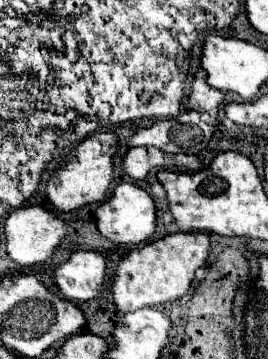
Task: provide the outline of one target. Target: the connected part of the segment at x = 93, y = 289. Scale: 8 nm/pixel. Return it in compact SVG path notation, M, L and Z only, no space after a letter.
M72 252L72 256L54 268L52 278L60 298L68 302L86 302L100 294L106 272L106 260L98 252Z

